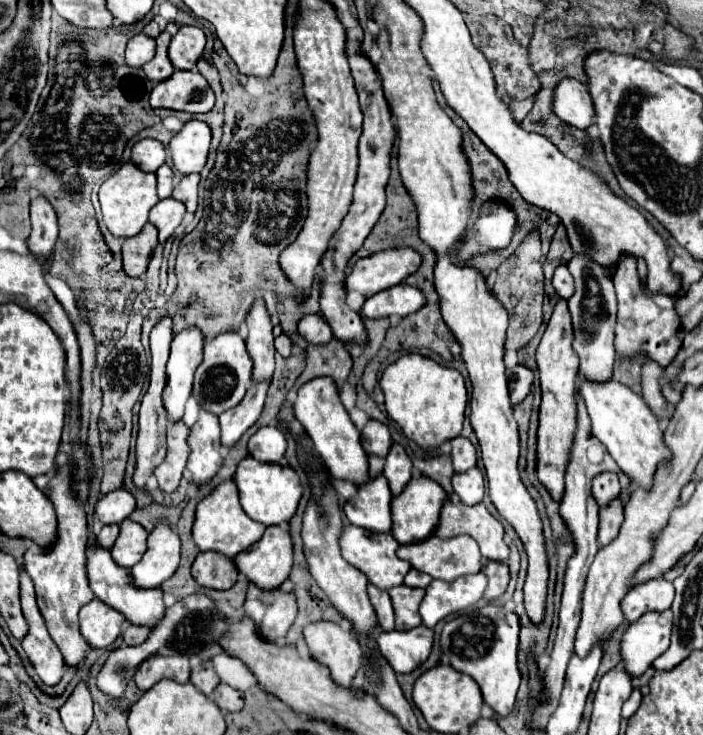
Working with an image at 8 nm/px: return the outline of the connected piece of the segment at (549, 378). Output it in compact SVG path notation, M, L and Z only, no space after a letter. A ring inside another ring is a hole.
M566 299L554 305L552 317L546 325L542 341L536 349L536 361L542 385L542 403L538 415L538 447L536 447L536 477L548 489L550 497L560 503L564 495L564 475L570 463L570 451L576 433L576 377L578 377L578 353L572 347L574 327Z

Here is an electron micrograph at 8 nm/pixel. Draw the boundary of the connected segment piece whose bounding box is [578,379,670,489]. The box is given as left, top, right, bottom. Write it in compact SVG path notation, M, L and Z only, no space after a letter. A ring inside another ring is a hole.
M584 379L578 385L578 395L584 399L588 415L592 419L592 433L606 445L618 467L628 477L632 477L632 481L636 481L644 489L650 489L656 465L670 457L670 451L662 439L664 427L660 419L648 409L648 405L638 393L630 391L630 387L614 379L608 381Z

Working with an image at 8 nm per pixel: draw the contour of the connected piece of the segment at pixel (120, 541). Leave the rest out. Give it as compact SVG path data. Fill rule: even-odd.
M124 519L120 523L120 535L118 535L114 547L110 549L112 559L120 567L130 569L132 565L136 565L142 559L142 555L146 551L146 537L148 537L148 533L140 523Z

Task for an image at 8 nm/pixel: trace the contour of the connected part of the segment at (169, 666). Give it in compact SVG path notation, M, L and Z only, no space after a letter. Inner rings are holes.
M154 655L154 657L146 659L134 675L136 685L142 691L148 691L150 687L154 687L162 679L172 679L176 683L188 683L190 681L190 663L188 663L188 659Z

